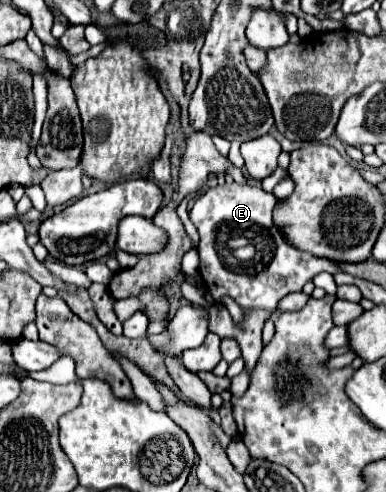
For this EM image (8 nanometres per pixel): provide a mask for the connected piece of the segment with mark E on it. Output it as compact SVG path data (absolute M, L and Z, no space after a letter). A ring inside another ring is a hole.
M223 183L201 193L189 211L189 217L201 237L199 275L203 287L217 303L221 303L223 297L231 297L245 313L253 309L275 311L287 293L301 291L317 273L343 273L343 267L335 261L309 255L285 241L271 219L275 201L273 193L265 193L261 187ZM237 239L247 243L237 247Z

